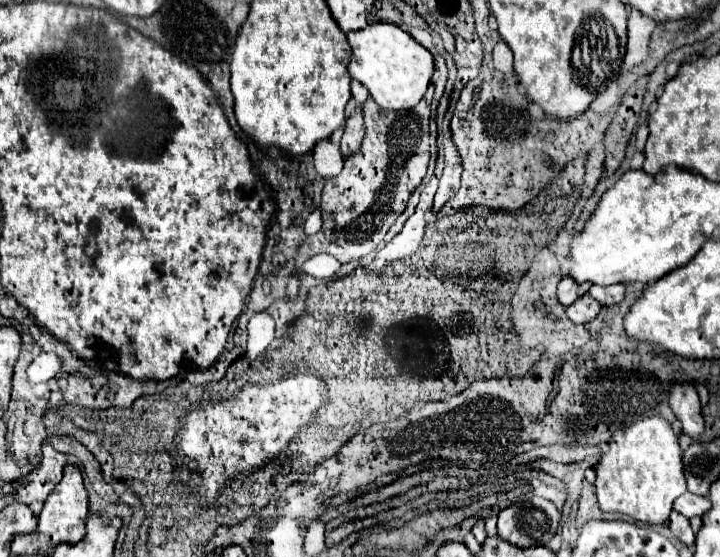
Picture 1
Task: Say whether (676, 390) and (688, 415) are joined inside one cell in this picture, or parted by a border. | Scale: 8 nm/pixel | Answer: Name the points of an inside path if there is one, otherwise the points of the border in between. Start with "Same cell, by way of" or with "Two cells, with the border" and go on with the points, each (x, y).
Same cell, by way of (679, 411)

